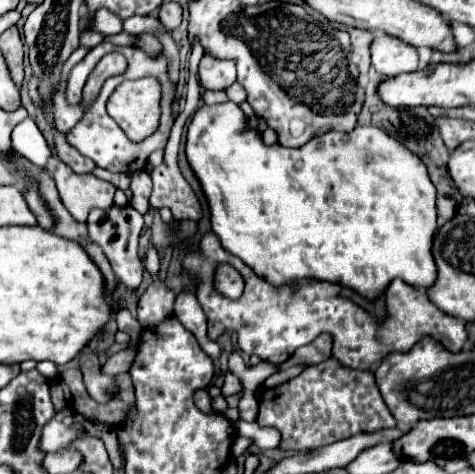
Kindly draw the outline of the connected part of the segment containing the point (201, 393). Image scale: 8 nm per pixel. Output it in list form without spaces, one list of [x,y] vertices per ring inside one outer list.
[[[200,389],[194,392],[194,402],[198,406],[198,410],[204,410],[206,414],[212,414],[212,406],[210,406],[210,396],[207,389]]]

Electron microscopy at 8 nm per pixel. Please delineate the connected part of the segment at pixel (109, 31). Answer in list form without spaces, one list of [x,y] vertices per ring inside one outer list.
[[[98,10],[96,16],[94,16],[94,30],[96,32],[102,32],[106,36],[112,36],[112,34],[120,34],[124,28],[122,28],[122,22],[116,14],[108,12],[108,10]]]

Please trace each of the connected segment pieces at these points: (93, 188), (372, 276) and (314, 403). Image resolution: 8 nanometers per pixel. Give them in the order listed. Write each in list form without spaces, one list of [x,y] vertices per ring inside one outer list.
[[[64,162],[54,170],[54,180],[66,210],[78,220],[86,222],[92,208],[110,208],[114,198],[114,184],[96,178],[94,174],[76,174]]]
[[[224,102],[224,104],[212,104],[212,106],[202,106],[194,112],[192,122],[188,126],[188,136],[186,136],[186,158],[196,174],[202,192],[208,200],[210,208],[210,224],[214,234],[220,238],[224,250],[230,254],[238,256],[244,260],[260,278],[272,282],[274,286],[282,286],[284,282],[292,282],[296,278],[316,278],[316,280],[328,280],[336,282],[342,286],[350,286],[358,290],[366,298],[376,298],[382,290],[388,288],[392,278],[402,278],[406,284],[412,286],[422,286],[428,288],[436,280],[436,264],[430,252],[430,244],[436,232],[436,188],[428,178],[424,162],[406,150],[400,142],[390,138],[384,130],[374,128],[374,126],[356,126],[352,132],[326,132],[322,136],[312,138],[306,142],[302,148],[286,148],[282,144],[272,144],[264,146],[260,134],[250,128],[248,116],[238,108],[234,102]]]
[[[334,358],[306,368],[294,380],[260,394],[260,426],[274,426],[282,434],[282,450],[306,452],[354,434],[396,428],[394,416],[386,408],[372,372],[340,366]]]

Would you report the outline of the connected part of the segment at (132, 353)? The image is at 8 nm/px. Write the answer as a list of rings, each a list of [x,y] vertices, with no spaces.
[[[136,348],[121,350],[108,358],[102,366],[102,371],[106,372],[106,374],[114,375],[128,372],[133,364],[136,354]]]

